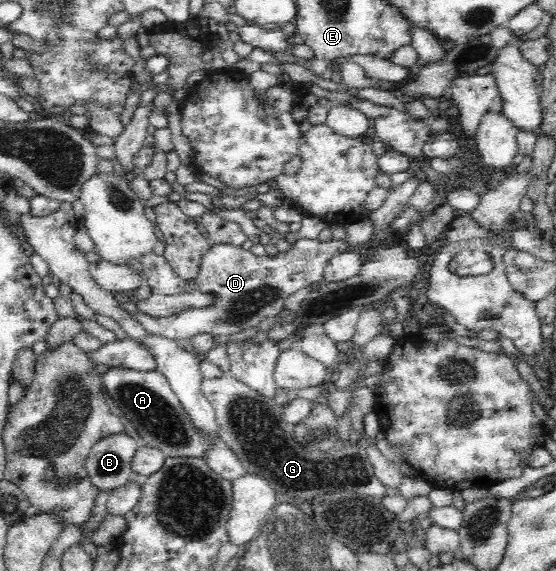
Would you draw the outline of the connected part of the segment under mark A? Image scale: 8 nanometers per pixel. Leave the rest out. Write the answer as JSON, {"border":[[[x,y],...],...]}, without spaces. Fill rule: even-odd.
{"border":[[[108,367],[102,377],[104,388],[123,416],[132,422],[136,433],[144,439],[144,445],[161,449],[167,457],[204,458],[216,445],[216,441],[221,439],[218,433],[204,433],[194,424],[168,380],[158,370],[150,372]]]}

